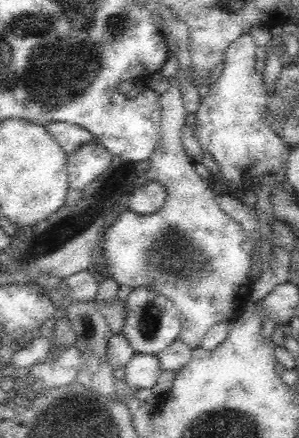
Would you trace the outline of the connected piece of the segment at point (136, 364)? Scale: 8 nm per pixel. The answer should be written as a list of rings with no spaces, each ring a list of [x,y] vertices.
[[[135,353],[128,364],[124,366],[123,371],[124,382],[122,386],[136,392],[142,388],[152,389],[163,370],[157,356]]]

